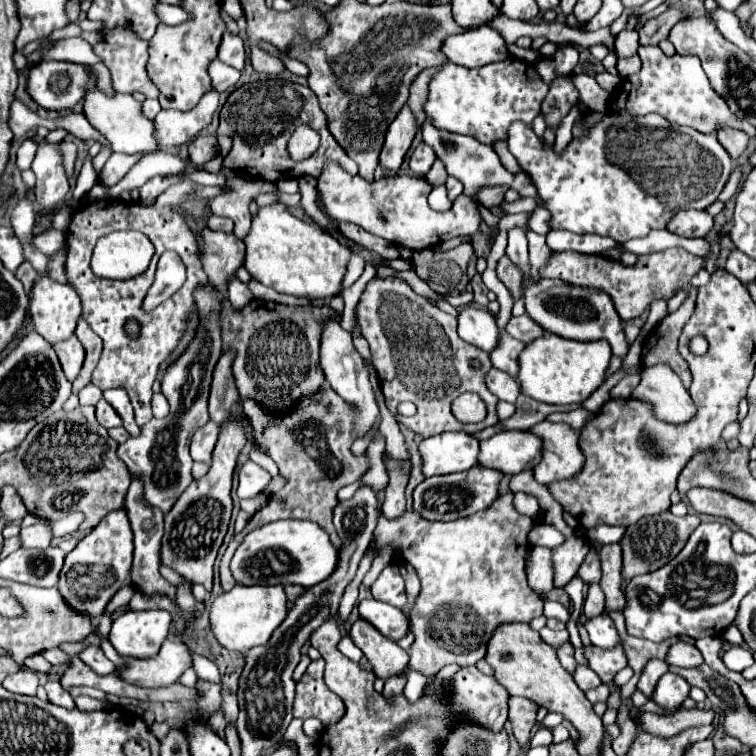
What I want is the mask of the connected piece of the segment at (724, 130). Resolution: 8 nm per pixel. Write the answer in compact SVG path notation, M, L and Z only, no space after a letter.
M719 127L719 131L715 135L717 135L719 143L725 147L725 151L731 155L731 159L737 159L745 151L747 141L749 141L749 137L745 139L743 131L733 129L733 127Z

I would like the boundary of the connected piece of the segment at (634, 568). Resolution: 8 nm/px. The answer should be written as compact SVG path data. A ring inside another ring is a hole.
M665 511L665 513L659 513L659 515L643 517L643 519L639 519L639 523L633 523L631 527L627 527L623 539L619 541L621 551L623 551L623 567L621 567L623 579L629 581L635 575L655 571L655 569L663 567L665 563L669 563L683 549L683 543L687 543L689 535L693 533L693 529L699 523L701 523L699 515L675 517L673 513Z

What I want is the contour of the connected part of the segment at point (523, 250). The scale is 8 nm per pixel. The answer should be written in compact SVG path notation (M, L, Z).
M513 227L507 231L509 235L509 245L507 245L507 255L509 259L527 275L529 271L529 257L527 257L527 229L525 227Z

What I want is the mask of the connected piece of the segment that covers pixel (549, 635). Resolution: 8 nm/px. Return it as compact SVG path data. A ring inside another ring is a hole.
M545 626L539 631L539 634L545 642L554 648L557 648L560 644L569 640L569 633L567 629L554 631Z

